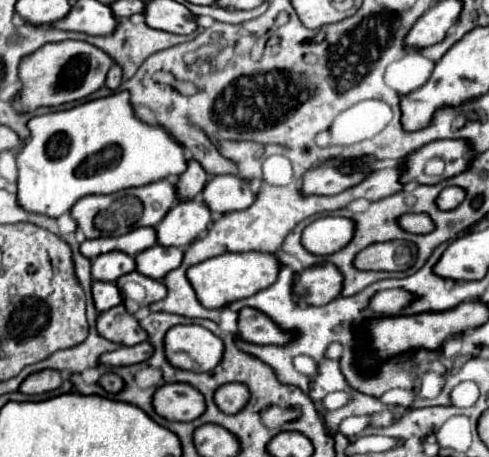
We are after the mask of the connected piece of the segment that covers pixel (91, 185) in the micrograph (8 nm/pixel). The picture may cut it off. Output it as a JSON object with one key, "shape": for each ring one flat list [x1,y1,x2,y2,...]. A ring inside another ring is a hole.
{"shape":[[118,91,108,97,80,103,72,109,52,111,32,117,28,121,30,137,16,155,18,163,18,203,30,213,42,213,48,217,60,217,86,195,108,195,130,187,142,187,160,179,176,179,186,171,186,159,182,145,162,127,148,125,134,115,130,93]]}

